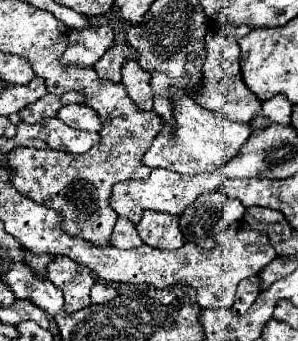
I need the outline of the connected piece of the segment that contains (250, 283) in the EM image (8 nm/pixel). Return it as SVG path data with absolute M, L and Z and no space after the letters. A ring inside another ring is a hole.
M251 275L249 279L243 279L237 287L237 295L235 295L235 305L233 305L233 313L235 315L243 315L251 303L257 299L261 291L261 279L259 275Z

